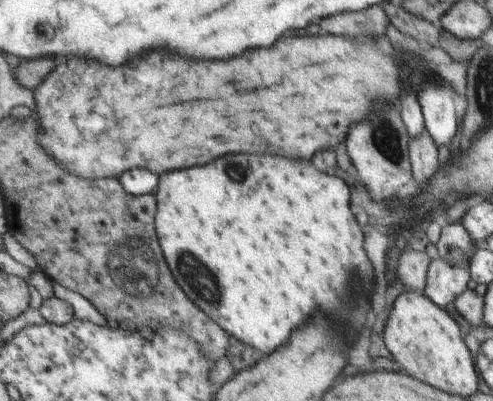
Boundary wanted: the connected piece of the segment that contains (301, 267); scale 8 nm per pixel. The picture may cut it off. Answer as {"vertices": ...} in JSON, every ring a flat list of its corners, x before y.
{"vertices":[[226,154,222,158,216,158,214,162,208,162,206,166,194,166,188,170,174,170,174,174,162,174,155,192,158,201,157,233,161,239,162,250,166,250,166,260,170,262,170,270,178,274,178,282,182,282,182,290,198,302,198,306,212,317,225,331,235,336,245,345,250,345,263,354,270,354,278,346,282,346,290,330,298,328,306,318,316,312,324,310,330,318,338,320,346,334,350,334,350,340,356,340,356,334,362,330,366,312,370,310,370,304,364,300,364,294,352,294,350,282,352,274,360,274,364,284,370,286,372,280,372,264,366,258,366,252,362,248,362,230,356,224,352,212,350,212,350,189,344,183,342,177,330,176,314,168,310,162,304,160,290,160,282,156,264,156,264,154]]}

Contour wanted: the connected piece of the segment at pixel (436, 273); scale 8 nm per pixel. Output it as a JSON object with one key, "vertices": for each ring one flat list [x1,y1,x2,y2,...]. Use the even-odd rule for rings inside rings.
{"vertices":[[442,257,431,260,427,270,427,279,423,294,435,305,445,309,454,302,460,294,468,289,469,264,464,267,454,267]]}

